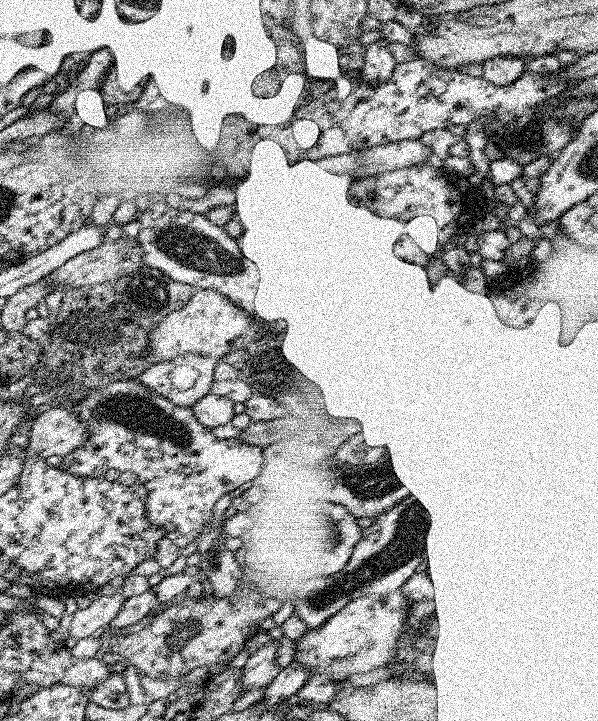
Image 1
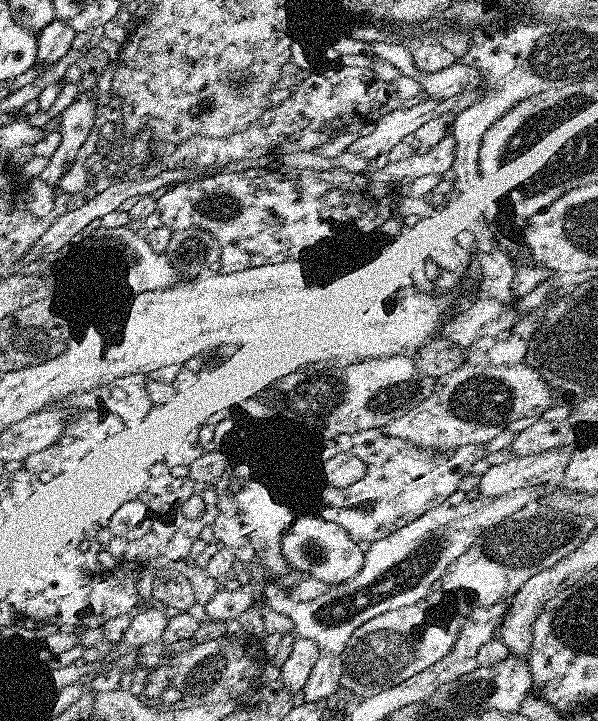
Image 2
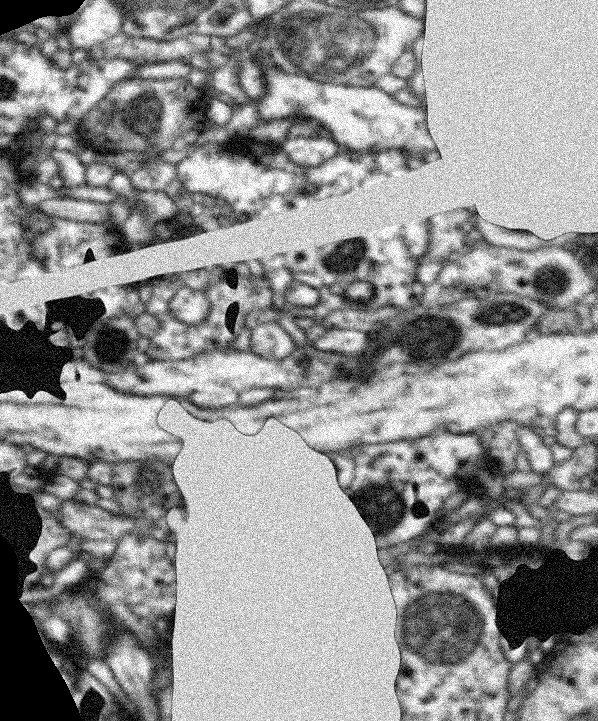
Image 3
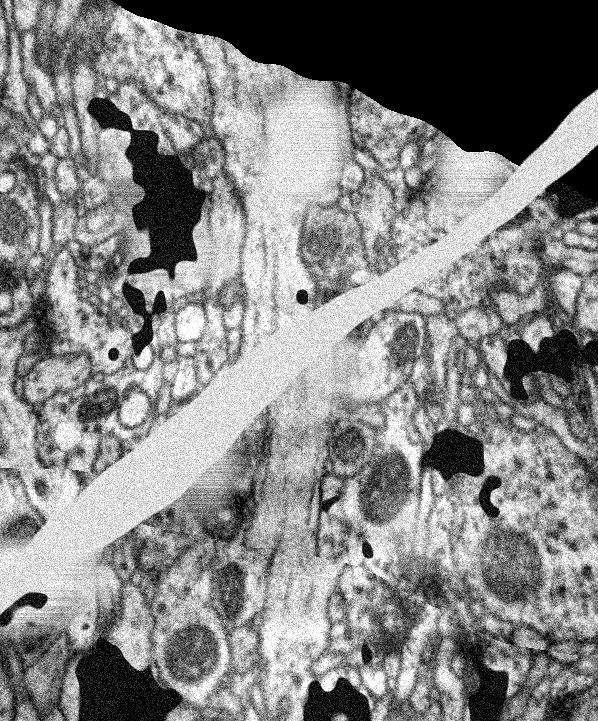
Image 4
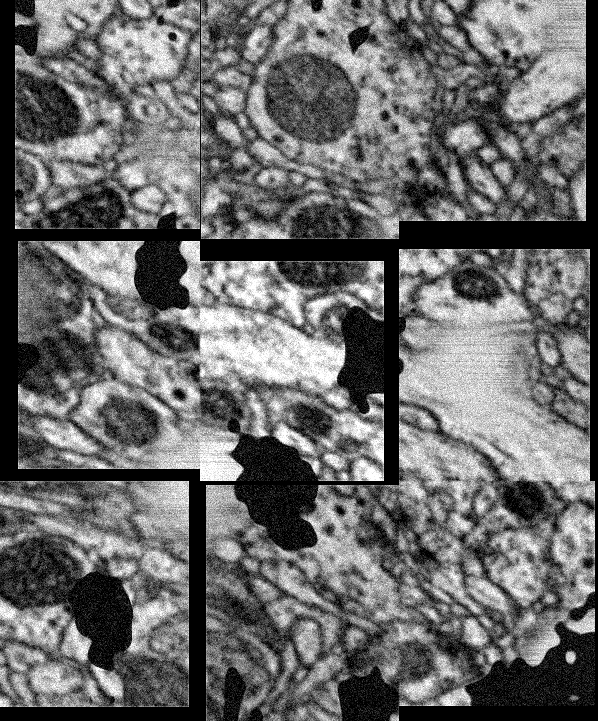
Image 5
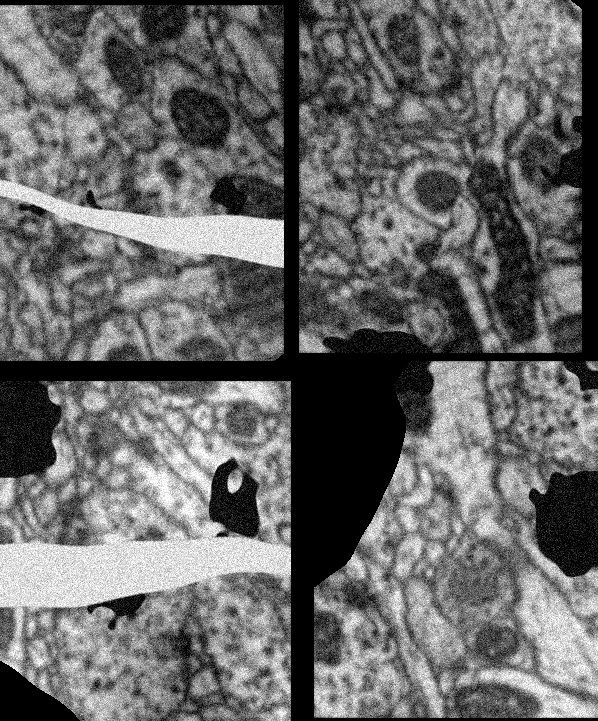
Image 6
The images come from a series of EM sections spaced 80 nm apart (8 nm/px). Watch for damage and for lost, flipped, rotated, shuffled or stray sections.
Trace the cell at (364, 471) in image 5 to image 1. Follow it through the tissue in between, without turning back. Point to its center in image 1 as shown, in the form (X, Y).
(212, 411)

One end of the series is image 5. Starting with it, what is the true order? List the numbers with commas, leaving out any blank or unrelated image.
5, 3, 4, 2, 6, 1

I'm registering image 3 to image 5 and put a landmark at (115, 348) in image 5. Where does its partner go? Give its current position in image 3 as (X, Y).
(561, 275)

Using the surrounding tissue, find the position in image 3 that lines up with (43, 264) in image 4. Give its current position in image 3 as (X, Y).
(188, 150)

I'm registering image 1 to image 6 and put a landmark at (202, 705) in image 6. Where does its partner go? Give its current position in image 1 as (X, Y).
(387, 35)

